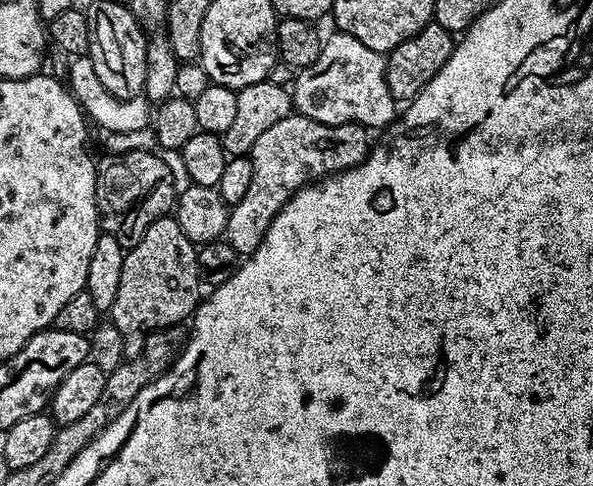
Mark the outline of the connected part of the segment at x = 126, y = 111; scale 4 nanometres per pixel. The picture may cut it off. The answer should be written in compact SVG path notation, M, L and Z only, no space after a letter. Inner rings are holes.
M49 45L46 50L46 66L52 77L61 80L66 79L66 85L72 92L73 98L79 104L80 109L93 123L97 122L104 132L133 132L139 129L149 128L153 121L153 107L147 98L119 98L114 92L109 92L106 84L98 80L98 72L94 72L94 64L91 57L76 56L70 61L70 55L62 52L62 48ZM68 62L72 62L68 66ZM68 74L68 78L66 77Z

